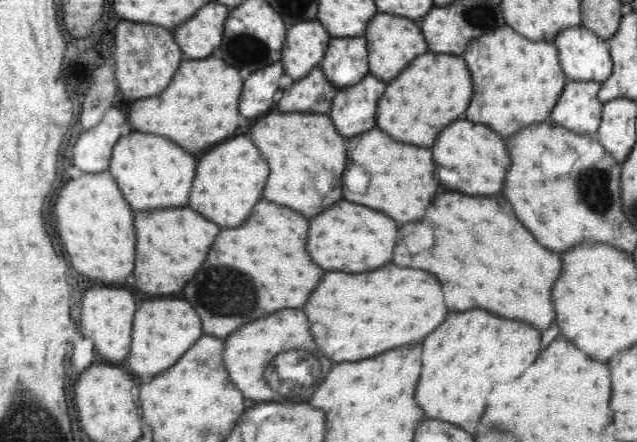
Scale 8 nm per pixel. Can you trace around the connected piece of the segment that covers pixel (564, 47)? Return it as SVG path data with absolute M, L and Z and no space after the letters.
M581 24L562 29L553 42L560 51L562 70L571 81L608 80L613 74L613 57L609 43Z

